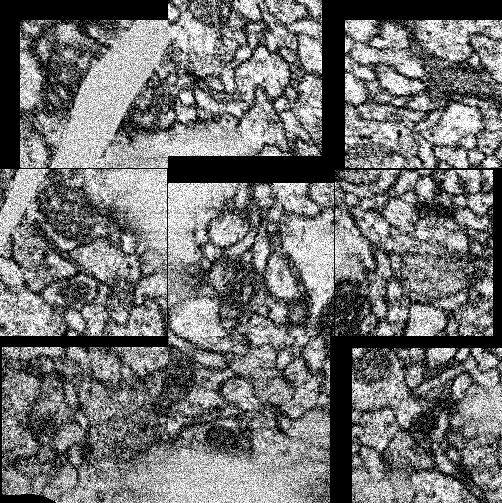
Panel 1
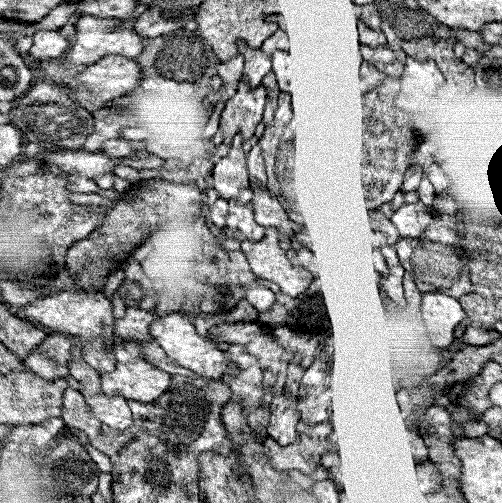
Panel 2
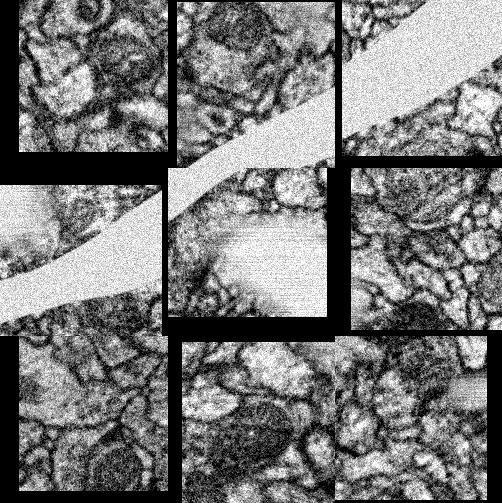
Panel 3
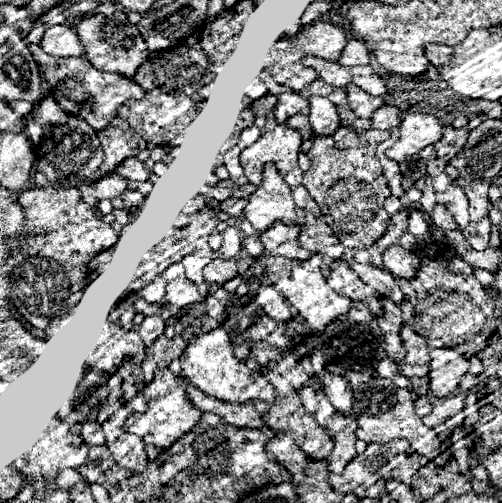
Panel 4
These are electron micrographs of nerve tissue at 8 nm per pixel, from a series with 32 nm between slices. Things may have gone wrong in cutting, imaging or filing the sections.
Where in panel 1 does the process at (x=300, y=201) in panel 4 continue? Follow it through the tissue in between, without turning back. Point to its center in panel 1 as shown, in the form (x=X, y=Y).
(x=292, y=125)

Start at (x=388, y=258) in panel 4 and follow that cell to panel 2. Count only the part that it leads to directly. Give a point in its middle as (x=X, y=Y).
(x=413, y=219)

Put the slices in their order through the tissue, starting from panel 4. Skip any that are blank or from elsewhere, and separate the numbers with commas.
4, 1, 2, 3

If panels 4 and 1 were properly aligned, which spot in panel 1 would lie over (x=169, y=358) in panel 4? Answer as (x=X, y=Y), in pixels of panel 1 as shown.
(x=161, y=293)

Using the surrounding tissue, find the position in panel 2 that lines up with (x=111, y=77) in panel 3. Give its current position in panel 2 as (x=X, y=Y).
(x=36, y=135)

